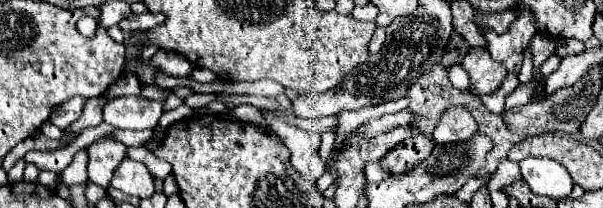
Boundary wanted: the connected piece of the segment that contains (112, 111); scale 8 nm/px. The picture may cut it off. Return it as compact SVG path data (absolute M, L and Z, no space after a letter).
M122 96L103 104L103 120L115 128L155 128L162 114L163 105L160 102L144 97Z

